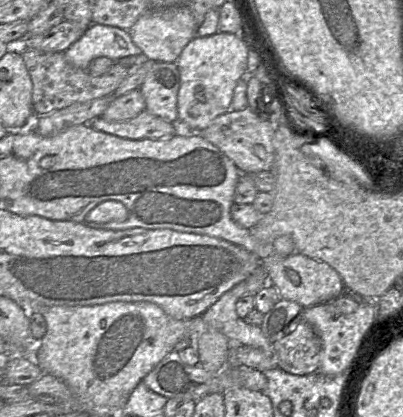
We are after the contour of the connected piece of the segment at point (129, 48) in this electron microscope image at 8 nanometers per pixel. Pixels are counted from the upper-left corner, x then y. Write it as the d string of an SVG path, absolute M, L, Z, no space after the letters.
M91 24L84 34L64 51L71 65L87 70L89 63L97 57L118 59L142 54L128 31L102 24Z

